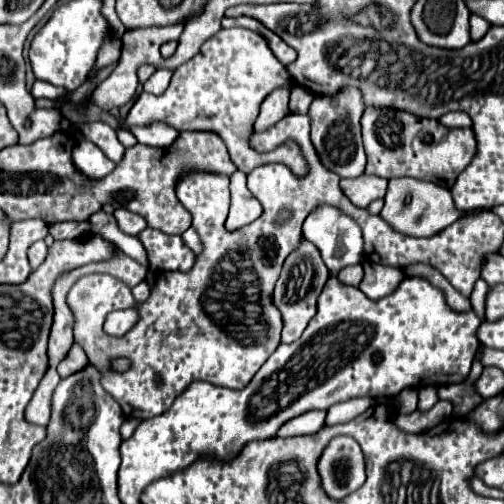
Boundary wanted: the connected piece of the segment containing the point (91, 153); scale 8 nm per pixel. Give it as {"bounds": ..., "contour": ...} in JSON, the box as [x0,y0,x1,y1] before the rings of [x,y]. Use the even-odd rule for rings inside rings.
{"bounds":[71,140,115,180],"contour":[[[87,140],[77,142],[71,152],[71,162],[87,180],[99,180],[115,168],[115,162],[107,160],[107,156],[103,156],[103,152],[99,152],[99,148]]]}

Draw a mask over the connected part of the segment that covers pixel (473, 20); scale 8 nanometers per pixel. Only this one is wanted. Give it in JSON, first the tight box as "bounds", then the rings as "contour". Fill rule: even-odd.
{"bounds":[469,14,491,40],"contour":[[[471,14],[469,24],[471,24],[471,40],[481,40],[485,36],[485,32],[489,30],[489,26],[491,26],[491,24],[487,24],[487,20],[483,20],[477,14]]]}

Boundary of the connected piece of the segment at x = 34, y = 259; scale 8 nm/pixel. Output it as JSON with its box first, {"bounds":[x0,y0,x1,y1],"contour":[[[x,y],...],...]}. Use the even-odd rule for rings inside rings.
{"bounds":[29,240,47,270],"contour":[[[39,240],[39,242],[35,242],[31,248],[29,248],[29,262],[31,262],[31,268],[35,270],[43,260],[45,260],[45,256],[47,256],[47,244],[43,242],[43,240]]]}

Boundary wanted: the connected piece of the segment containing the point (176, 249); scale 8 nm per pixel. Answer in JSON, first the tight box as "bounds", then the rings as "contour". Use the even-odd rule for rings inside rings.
{"bounds":[137,228,195,272],"contour":[[[145,228],[137,236],[141,244],[147,250],[149,268],[159,270],[177,270],[177,272],[189,272],[195,264],[193,250],[183,242],[181,236],[169,236],[159,230]]]}

